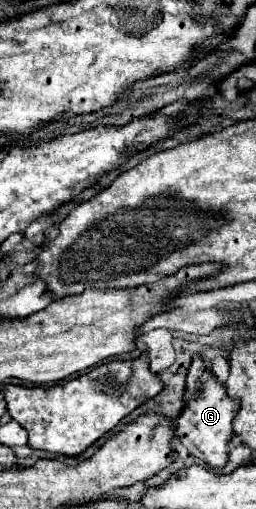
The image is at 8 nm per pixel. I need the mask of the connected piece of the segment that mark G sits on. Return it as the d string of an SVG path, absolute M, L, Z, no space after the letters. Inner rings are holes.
M195 357L189 375L187 375L187 391L185 391L185 407L183 413L175 419L175 429L179 441L185 445L189 455L205 461L213 469L221 469L227 465L227 443L233 435L233 417L237 415L237 401L229 399L225 393L225 385L221 385L213 375L211 369L201 361L201 357Z

